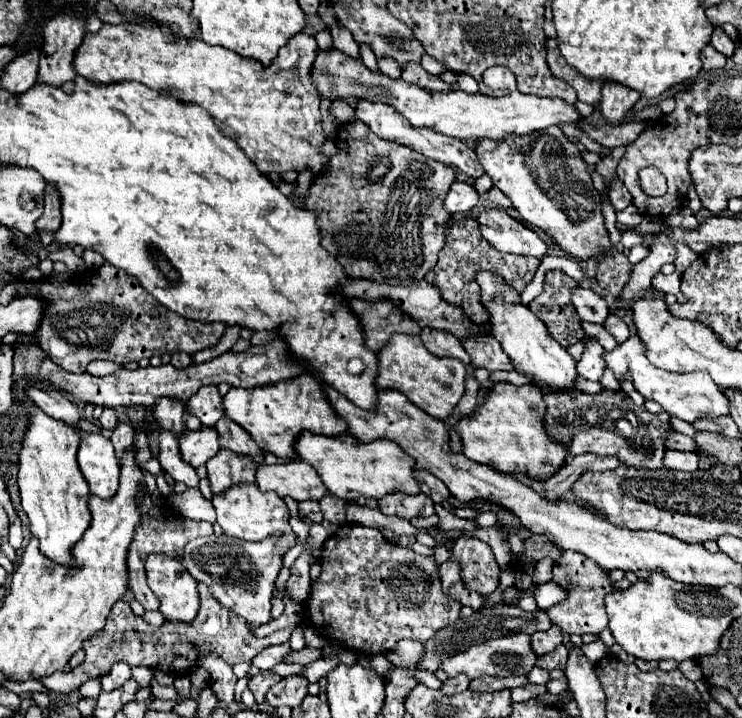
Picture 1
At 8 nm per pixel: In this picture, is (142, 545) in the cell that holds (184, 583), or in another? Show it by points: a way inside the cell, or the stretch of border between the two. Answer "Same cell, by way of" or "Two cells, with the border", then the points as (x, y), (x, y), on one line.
Two cells, with the border (160, 611), (160, 600), (151, 591), (146, 580), (145, 561), (148, 556), (155, 553), (175, 558)

